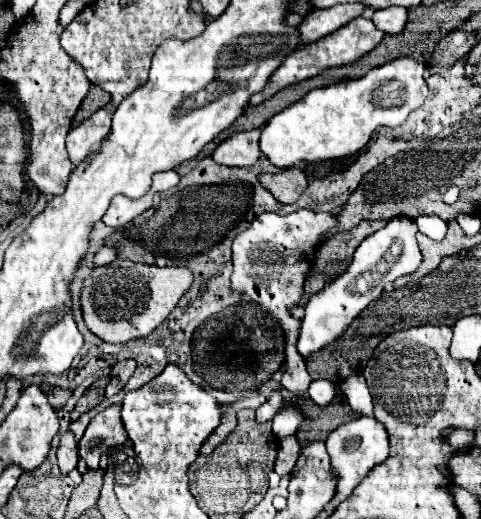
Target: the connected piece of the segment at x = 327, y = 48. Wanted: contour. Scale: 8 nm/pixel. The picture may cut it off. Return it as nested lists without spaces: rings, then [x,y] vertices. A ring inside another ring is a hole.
[[[356,17],[352,23],[340,27],[338,31],[314,41],[314,43],[308,43],[308,45],[302,45],[298,51],[294,51],[288,59],[284,59],[284,63],[270,75],[266,87],[262,93],[256,93],[252,95],[250,103],[252,105],[258,105],[266,99],[270,99],[272,95],[276,95],[280,89],[284,87],[290,87],[294,83],[300,83],[304,79],[310,79],[310,77],[316,77],[320,75],[322,71],[330,69],[330,67],[340,67],[340,65],[348,65],[348,63],[356,63],[358,59],[362,59],[364,55],[368,55],[380,41],[382,41],[384,33],[378,31],[374,27],[374,23],[370,19],[364,19],[364,17]]]

